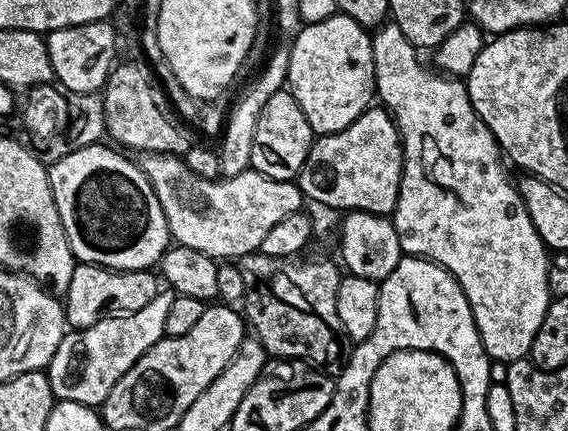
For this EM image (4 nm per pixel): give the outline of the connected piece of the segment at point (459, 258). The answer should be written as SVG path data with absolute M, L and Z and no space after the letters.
M394 23L379 25L371 38L376 96L395 119L404 150L400 193L396 211L390 217L398 234L401 253L433 260L457 280L470 302L482 346L493 361L525 359L531 353L534 338L548 313L550 252L526 210L519 187L504 169L500 146L491 130L480 121L463 79L441 74L431 67L428 69L416 57L419 56L417 48Z

